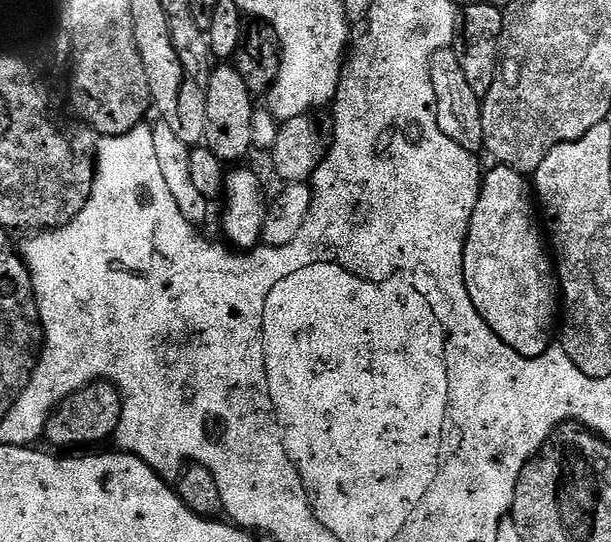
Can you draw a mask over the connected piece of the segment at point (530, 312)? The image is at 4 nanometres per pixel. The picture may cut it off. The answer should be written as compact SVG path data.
M494 166L482 177L480 198L476 202L476 210L472 210L470 229L466 235L464 246L464 286L468 290L468 298L472 298L472 306L488 322L488 326L512 350L521 356L543 356L552 346L556 332L556 317L560 312L560 289L555 265L548 251L544 232L538 229L538 220L534 217L536 200L532 195L532 184L523 173Z

